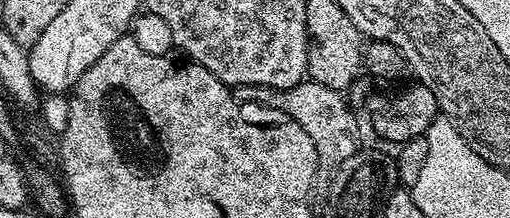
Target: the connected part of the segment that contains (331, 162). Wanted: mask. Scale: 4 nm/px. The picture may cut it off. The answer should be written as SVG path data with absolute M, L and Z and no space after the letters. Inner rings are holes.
M304 81L298 83L293 89L284 91L268 87L237 87L234 88L233 94L235 102L240 105L246 104L246 99L256 99L257 102L264 103L275 111L283 111L279 113L286 118L297 121L297 125L301 125L301 129L309 133L309 141L313 141L317 149L320 168L331 169L344 163L357 149L355 134L358 133L359 127L355 124L356 112L340 92L329 89L325 85Z

